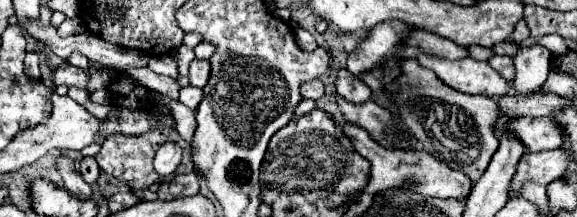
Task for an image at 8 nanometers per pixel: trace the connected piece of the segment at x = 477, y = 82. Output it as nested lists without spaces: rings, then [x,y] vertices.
[[[418,55],[418,63],[426,69],[432,69],[446,85],[456,87],[460,93],[486,95],[494,99],[512,93],[510,81],[506,81],[488,63],[476,61],[472,57],[460,61],[444,61],[432,59],[430,55]]]

